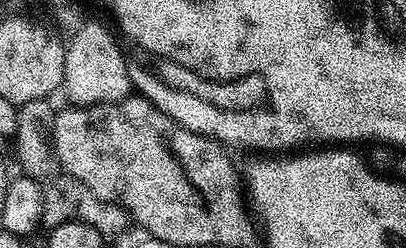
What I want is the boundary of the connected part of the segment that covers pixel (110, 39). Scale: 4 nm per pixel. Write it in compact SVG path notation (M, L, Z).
M83 20L78 30L65 42L64 75L61 88L66 89L67 102L76 105L99 105L122 101L131 96L130 68L126 66L124 50L116 36L102 21Z

